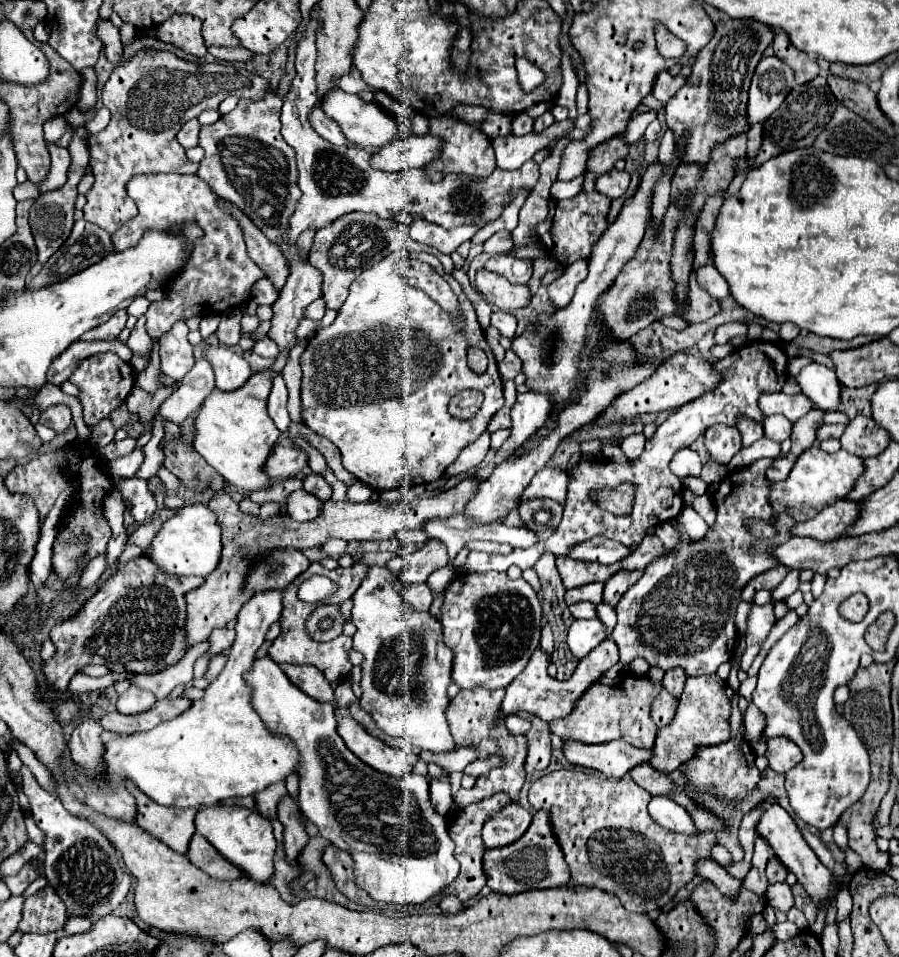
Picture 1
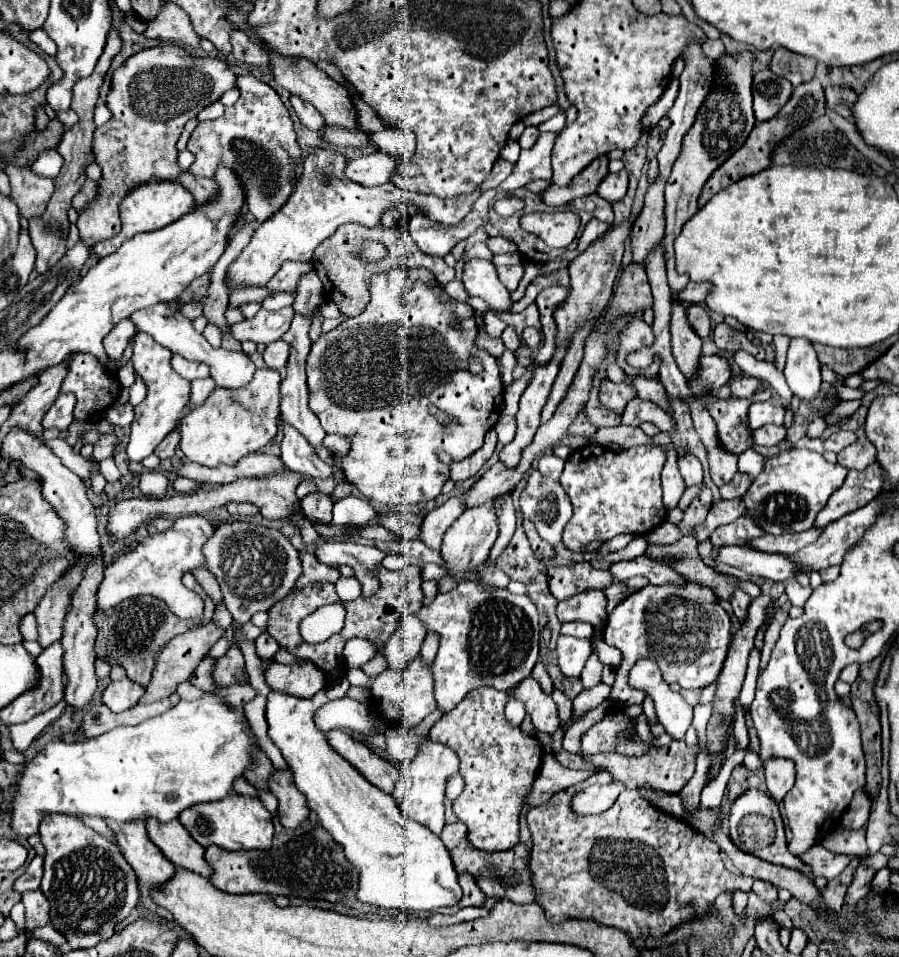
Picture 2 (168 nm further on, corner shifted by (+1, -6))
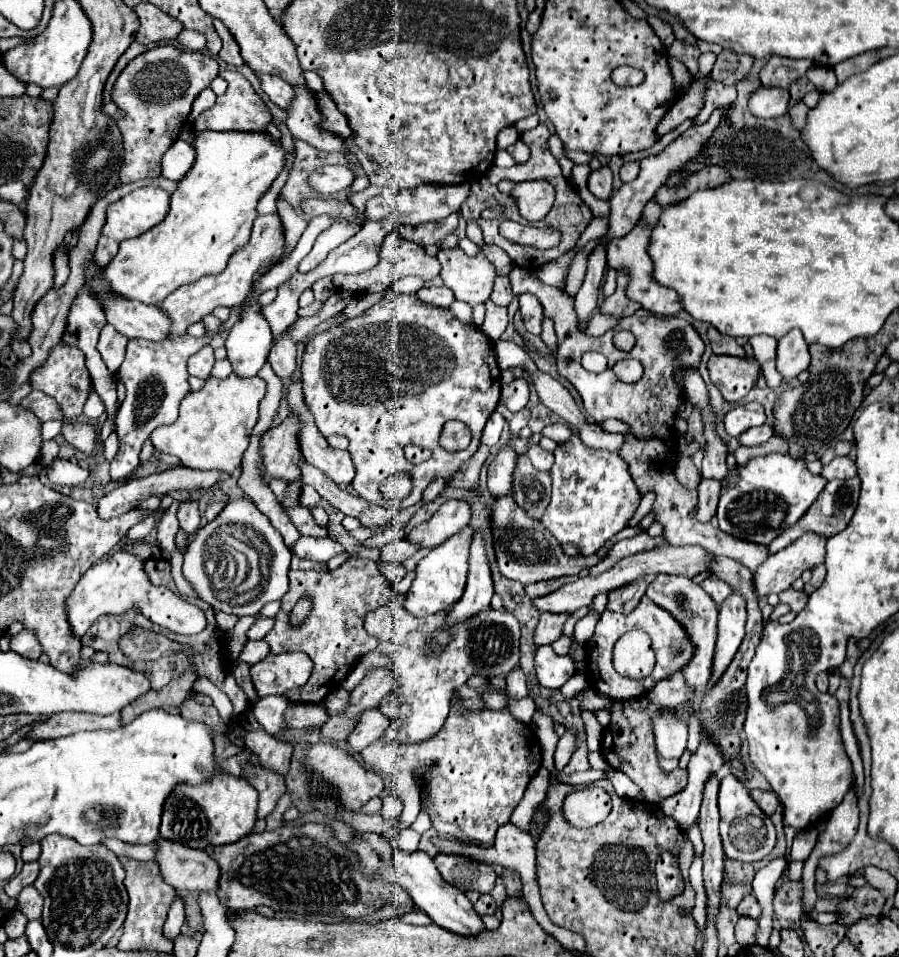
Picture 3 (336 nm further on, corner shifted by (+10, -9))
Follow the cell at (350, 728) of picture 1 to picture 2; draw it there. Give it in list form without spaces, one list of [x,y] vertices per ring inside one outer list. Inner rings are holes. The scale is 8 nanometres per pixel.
[[[340,729],[328,731],[326,741],[340,757],[344,757],[350,765],[354,765],[356,771],[366,781],[370,781],[374,787],[378,787],[384,793],[392,793],[392,789],[400,777],[398,769],[392,763],[380,759],[366,745],[358,743],[356,739],[352,739],[348,733],[344,733]]]

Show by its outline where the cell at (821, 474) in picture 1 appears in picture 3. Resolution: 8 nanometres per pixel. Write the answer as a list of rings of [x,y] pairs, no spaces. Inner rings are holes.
[[[767,454],[753,458],[745,466],[741,466],[739,482],[731,490],[725,490],[719,498],[719,528],[741,540],[769,544],[807,512],[825,484],[827,480],[821,478],[821,474],[811,474],[803,460],[795,460],[785,454]]]

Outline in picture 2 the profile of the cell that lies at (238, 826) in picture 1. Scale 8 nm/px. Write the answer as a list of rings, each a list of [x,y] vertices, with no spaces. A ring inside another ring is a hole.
[[[230,793],[226,799],[220,799],[216,803],[198,803],[194,807],[188,807],[186,811],[182,811],[182,815],[178,815],[178,821],[202,847],[218,845],[228,851],[272,847],[272,837],[274,837],[272,815],[258,797]]]

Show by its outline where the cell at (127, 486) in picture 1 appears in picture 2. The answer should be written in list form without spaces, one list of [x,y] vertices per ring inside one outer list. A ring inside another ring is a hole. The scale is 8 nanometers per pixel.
[[[158,517],[158,519],[152,519],[148,523],[148,531],[150,533],[162,533],[166,529],[170,529],[174,525],[174,519],[166,519],[166,517]]]

